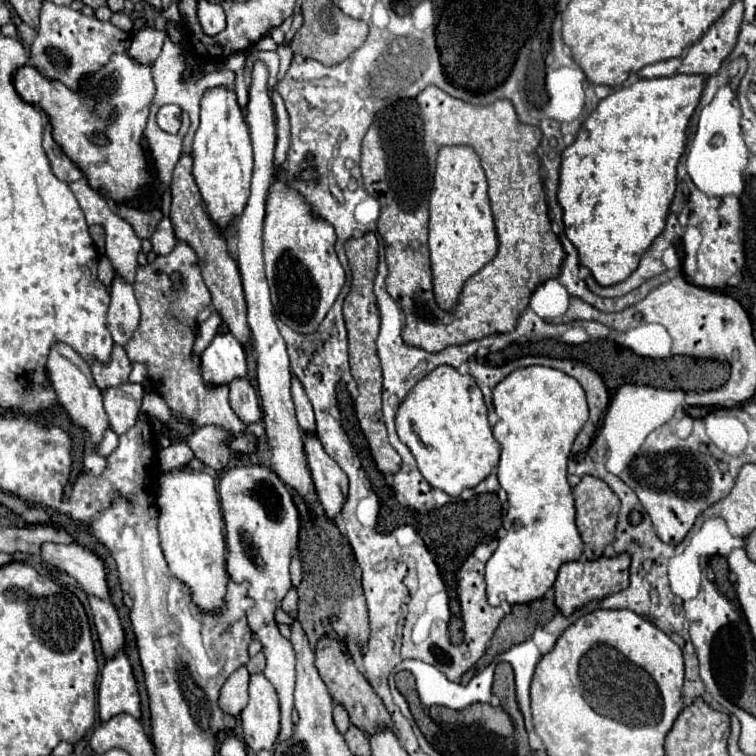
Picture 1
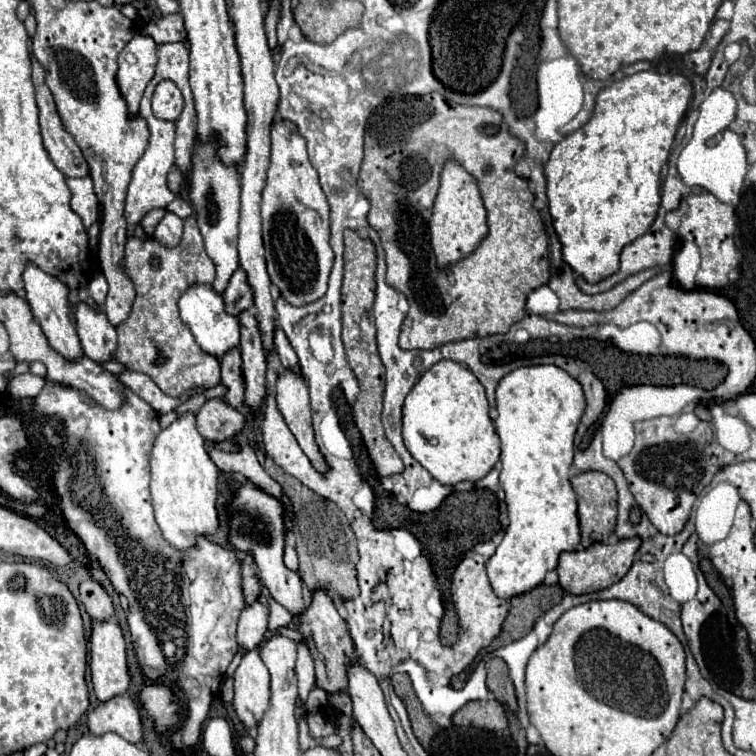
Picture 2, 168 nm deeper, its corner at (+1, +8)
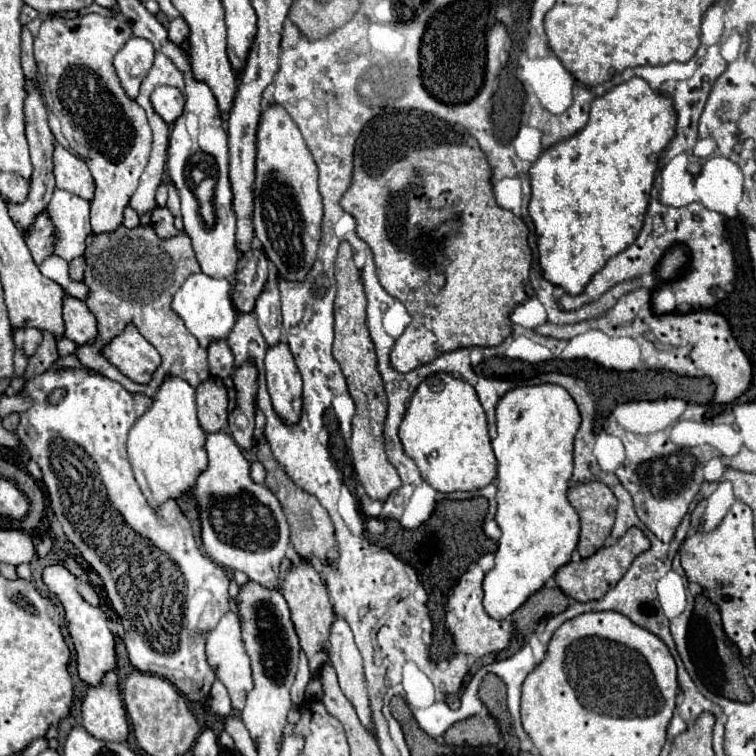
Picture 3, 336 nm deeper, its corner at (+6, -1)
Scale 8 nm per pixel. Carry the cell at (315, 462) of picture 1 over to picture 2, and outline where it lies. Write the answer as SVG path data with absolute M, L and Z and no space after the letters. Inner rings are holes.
M284 371L278 375L276 383L276 401L278 409L290 427L292 435L296 437L300 449L306 453L314 469L318 473L326 473L330 469L326 465L324 455L320 453L316 439L314 439L314 429L312 429L312 415L310 415L310 401L308 401L308 387L302 379L302 375L296 375L292 371Z

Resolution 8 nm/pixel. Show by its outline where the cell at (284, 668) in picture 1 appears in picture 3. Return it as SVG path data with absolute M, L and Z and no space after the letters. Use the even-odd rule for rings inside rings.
M249 580L239 588L237 606L241 616L243 642L251 658L251 670L255 682L253 690L247 694L247 704L241 710L243 722L251 738L257 738L263 732L273 732L275 736L281 736L281 730L287 724L287 714L293 706L289 688L295 680L299 650L301 650L299 638L291 622L289 606L279 588L265 588L253 580Z

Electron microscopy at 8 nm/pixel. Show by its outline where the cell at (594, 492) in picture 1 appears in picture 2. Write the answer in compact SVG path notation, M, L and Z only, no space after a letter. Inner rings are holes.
M584 471L570 479L574 493L578 495L578 519L582 545L590 547L594 543L606 543L616 527L616 485L614 481L600 471Z

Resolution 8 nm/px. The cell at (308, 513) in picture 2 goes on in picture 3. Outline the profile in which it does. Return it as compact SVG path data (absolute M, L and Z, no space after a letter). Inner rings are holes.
M261 436L257 440L257 458L267 470L265 486L279 498L279 502L283 506L283 512L285 512L289 528L291 528L291 542L293 542L297 554L303 556L303 558L317 556L321 560L331 560L333 562L337 558L337 542L335 542L335 528L333 528L333 522L329 520L327 510L319 504L319 500L313 494L295 486L295 482L285 474L285 470L273 458L269 442L267 442L265 436Z

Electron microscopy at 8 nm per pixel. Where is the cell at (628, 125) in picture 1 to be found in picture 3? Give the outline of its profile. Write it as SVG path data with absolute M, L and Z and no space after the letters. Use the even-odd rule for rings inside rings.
M631 78L629 82L623 82L593 100L589 122L583 130L541 152L529 170L529 214L535 224L539 264L545 280L563 288L571 296L581 294L587 282L605 266L609 258L617 256L637 240L657 170L657 162L651 162L651 156L659 156L673 136L675 110L671 100L655 92L643 78Z

